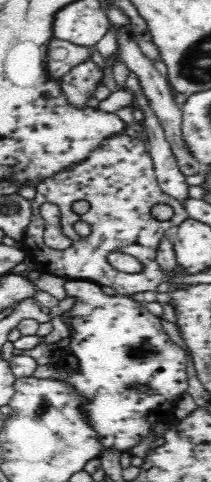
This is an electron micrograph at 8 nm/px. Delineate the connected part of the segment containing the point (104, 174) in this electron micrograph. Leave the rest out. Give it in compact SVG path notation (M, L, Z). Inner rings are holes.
M124 133L109 137L88 159L38 184L35 198L30 204L31 223L21 243L27 261L39 272L44 271L67 279L91 280L101 287L111 287L119 295L129 298L138 293L158 292L158 286L167 282L171 275L187 275L179 263L173 271L165 271L165 267L161 267L157 261L159 243L165 232L173 226L180 226L189 219L189 215L180 200L165 194L160 187L152 156L143 143L143 137L129 137ZM75 200L88 200L89 211L86 214L73 212L71 204ZM47 202L60 208L61 225L68 239L68 243L62 247L50 248L44 242L45 224L39 207ZM156 204L171 206L174 210L173 217L165 222L156 220L151 215L151 208ZM79 220L91 225L92 232L85 238L74 230L73 225ZM113 252L137 258L145 267L143 272L118 272L108 262L108 256Z

